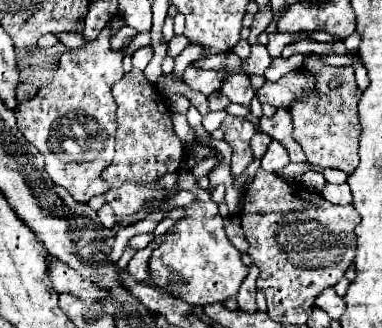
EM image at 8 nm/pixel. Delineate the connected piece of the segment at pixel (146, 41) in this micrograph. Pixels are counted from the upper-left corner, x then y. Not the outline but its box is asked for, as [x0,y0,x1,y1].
[127,32,151,54]

